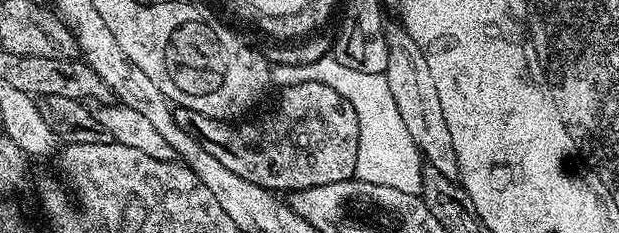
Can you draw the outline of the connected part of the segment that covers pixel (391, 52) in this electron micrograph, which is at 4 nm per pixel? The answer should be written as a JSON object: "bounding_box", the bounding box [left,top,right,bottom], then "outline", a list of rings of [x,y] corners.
{"bounding_box":[385,23,458,178],"outline":[[[390,23],[386,26],[388,67],[385,72],[392,96],[396,99],[397,110],[400,111],[400,116],[404,119],[409,134],[412,135],[416,147],[421,150],[421,154],[428,164],[436,167],[436,171],[440,171],[440,175],[457,178],[458,160],[456,159],[456,149],[452,147],[452,134],[448,132],[448,123],[444,123],[444,107],[440,107],[440,95],[436,95],[436,82],[432,79],[432,71],[428,71],[428,59],[422,54],[422,49],[416,43],[416,39],[412,39],[409,28],[405,24],[397,24]]]}

